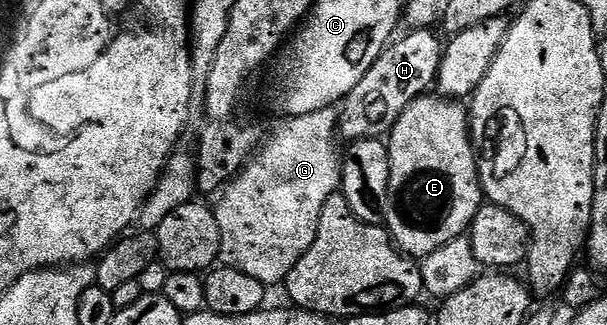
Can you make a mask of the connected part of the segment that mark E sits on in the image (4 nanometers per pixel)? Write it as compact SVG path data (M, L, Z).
M425 93L405 109L387 136L390 153L390 185L384 206L384 222L392 242L403 254L420 261L463 236L471 228L486 196L476 171L476 151L472 148L470 115L459 102Z

